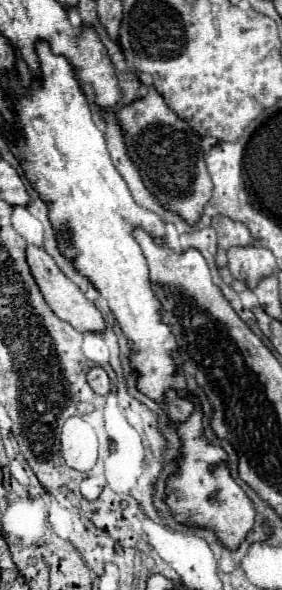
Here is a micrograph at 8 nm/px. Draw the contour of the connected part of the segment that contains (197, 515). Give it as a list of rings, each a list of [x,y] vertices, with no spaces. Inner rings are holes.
[[[200,408],[184,424],[178,426],[178,434],[182,438],[182,460],[178,476],[170,478],[166,486],[168,506],[174,510],[174,516],[180,524],[208,526],[218,534],[226,548],[236,548],[254,524],[254,504],[248,500],[244,490],[232,480],[230,470],[226,466],[226,452],[220,446],[210,446],[208,440],[202,436]],[[210,464],[216,464],[218,468],[210,472]]]

